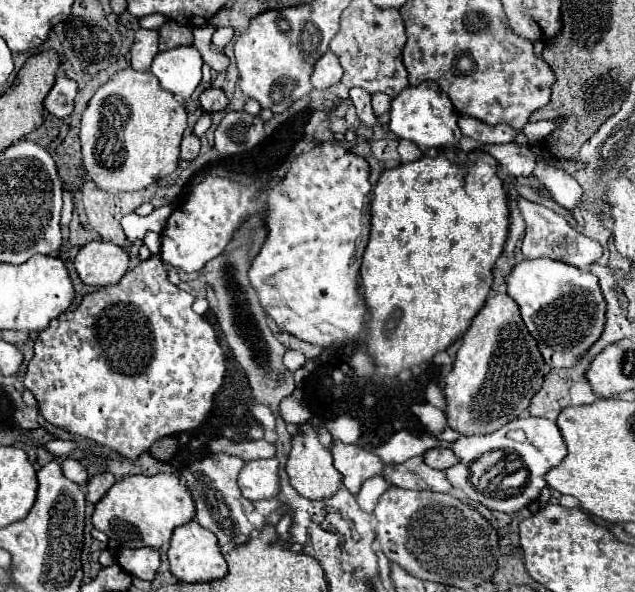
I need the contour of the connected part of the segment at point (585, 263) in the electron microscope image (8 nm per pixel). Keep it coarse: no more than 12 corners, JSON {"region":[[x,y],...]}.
{"region":[[519,197],[525,259],[587,269],[601,245],[545,205]]}

